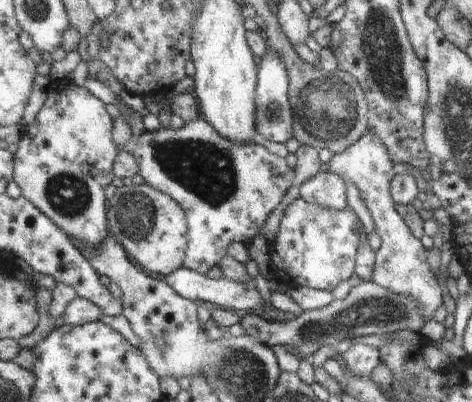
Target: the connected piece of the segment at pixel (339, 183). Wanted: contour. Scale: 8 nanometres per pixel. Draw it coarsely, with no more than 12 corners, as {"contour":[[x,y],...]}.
{"contour":[[320,171],[300,186],[309,203],[344,210],[346,183]]}

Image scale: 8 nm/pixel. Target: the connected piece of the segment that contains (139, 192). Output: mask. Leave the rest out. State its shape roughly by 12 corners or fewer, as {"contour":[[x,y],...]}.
{"contour":[[148,183],[117,188],[109,235],[142,270],[183,266],[187,215]]}

